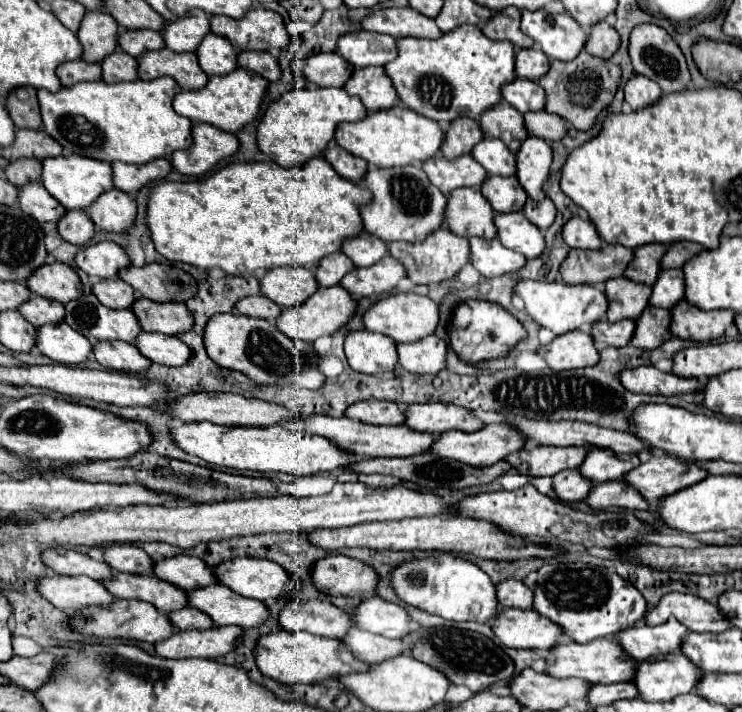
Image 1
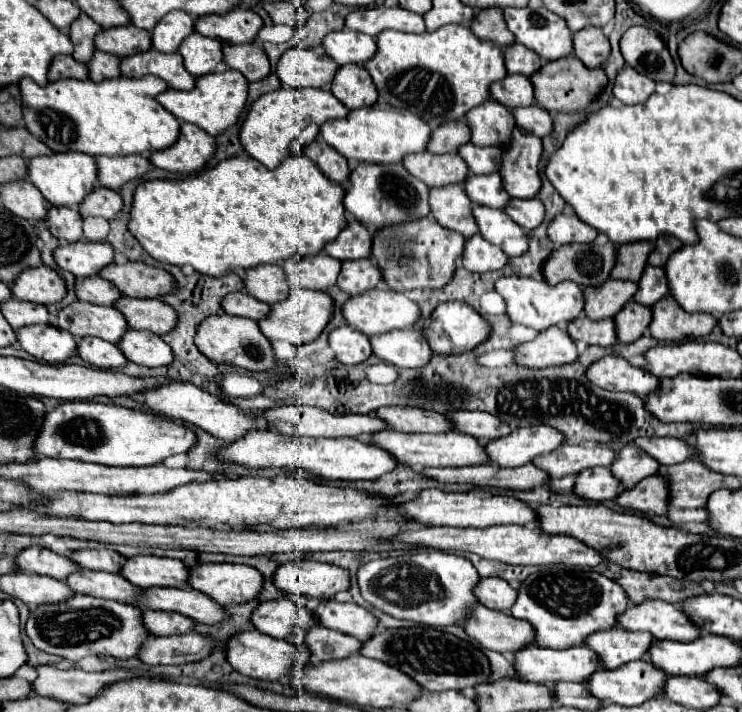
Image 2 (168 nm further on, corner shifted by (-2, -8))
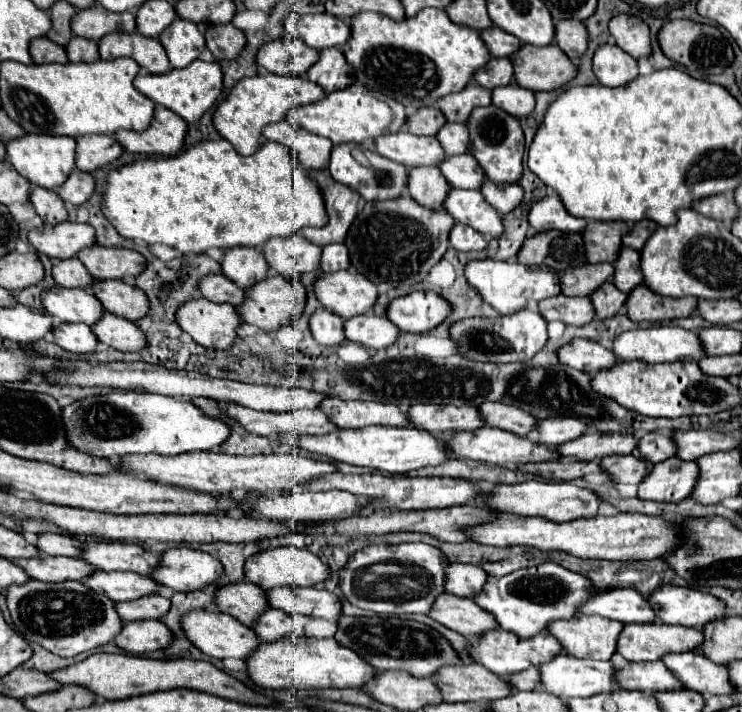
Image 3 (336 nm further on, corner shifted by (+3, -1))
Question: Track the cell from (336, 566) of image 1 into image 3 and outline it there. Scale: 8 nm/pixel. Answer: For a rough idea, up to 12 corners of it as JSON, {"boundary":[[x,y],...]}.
{"boundary":[[276,547],[246,561],[262,589],[322,587],[324,559],[308,549]]}

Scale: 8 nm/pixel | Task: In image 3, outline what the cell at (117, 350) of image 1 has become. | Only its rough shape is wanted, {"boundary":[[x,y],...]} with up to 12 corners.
{"boundary":[[58,325],[56,343],[70,353],[94,353],[100,341],[88,325]]}

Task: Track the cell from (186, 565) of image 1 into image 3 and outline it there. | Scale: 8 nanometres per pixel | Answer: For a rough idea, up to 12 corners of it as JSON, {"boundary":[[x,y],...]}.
{"boundary":[[94,543],[80,555],[100,571],[152,575],[160,555],[130,543]]}

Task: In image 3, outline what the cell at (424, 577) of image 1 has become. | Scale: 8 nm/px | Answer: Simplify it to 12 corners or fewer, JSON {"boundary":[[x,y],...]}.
{"boundary":[[368,545],[338,571],[366,611],[428,615],[448,557],[434,545]]}

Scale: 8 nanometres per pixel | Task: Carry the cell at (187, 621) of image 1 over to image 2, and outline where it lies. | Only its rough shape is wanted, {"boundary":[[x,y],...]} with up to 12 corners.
{"boundary":[[145,610],[143,622],[155,636],[185,634],[195,622],[177,612]]}

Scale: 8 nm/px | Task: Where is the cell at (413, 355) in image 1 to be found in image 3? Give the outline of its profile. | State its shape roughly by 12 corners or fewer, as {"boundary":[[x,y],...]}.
{"boundary":[[374,313],[346,321],[346,339],[376,351],[402,331]]}

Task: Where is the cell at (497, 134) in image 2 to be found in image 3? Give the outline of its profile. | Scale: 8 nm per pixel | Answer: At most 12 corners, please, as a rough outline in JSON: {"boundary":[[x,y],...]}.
{"boundary":[[472,81],[438,107],[450,123],[466,125],[476,107],[492,103],[492,91]]}

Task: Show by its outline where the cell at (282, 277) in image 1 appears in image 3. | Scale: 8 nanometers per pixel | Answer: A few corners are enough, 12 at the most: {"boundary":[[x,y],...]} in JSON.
{"boundary":[[258,249],[224,251],[222,271],[242,289],[268,277]]}

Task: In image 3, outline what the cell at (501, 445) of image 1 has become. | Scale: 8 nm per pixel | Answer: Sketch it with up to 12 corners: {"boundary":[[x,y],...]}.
{"boundary":[[574,417],[536,423],[540,445],[562,445],[584,433]]}

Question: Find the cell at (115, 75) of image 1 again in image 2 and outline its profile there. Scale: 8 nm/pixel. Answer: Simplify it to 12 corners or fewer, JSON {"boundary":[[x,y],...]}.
{"boundary":[[95,50],[87,62],[89,78],[117,78],[119,58]]}

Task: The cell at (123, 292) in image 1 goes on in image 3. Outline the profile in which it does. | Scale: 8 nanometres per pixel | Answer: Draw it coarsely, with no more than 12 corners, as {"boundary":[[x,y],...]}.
{"boundary":[[78,257],[58,261],[52,277],[66,289],[90,289],[94,277]]}

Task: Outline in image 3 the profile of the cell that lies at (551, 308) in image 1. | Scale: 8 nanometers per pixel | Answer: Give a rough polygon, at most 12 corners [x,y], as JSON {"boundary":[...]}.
{"boundary":[[474,261],[466,279],[502,315],[562,293],[558,273]]}

